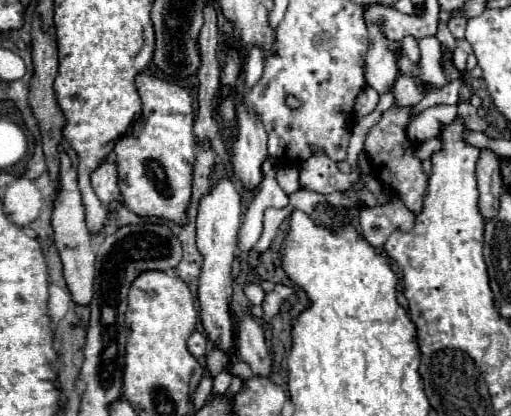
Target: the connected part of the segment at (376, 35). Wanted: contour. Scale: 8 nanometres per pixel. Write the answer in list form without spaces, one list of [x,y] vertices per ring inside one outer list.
[[[377,25],[369,27],[369,51],[365,61],[365,81],[369,87],[373,87],[379,95],[385,95],[391,91],[395,79],[397,79],[397,61],[395,53],[387,49],[387,39],[383,37],[381,29]]]

